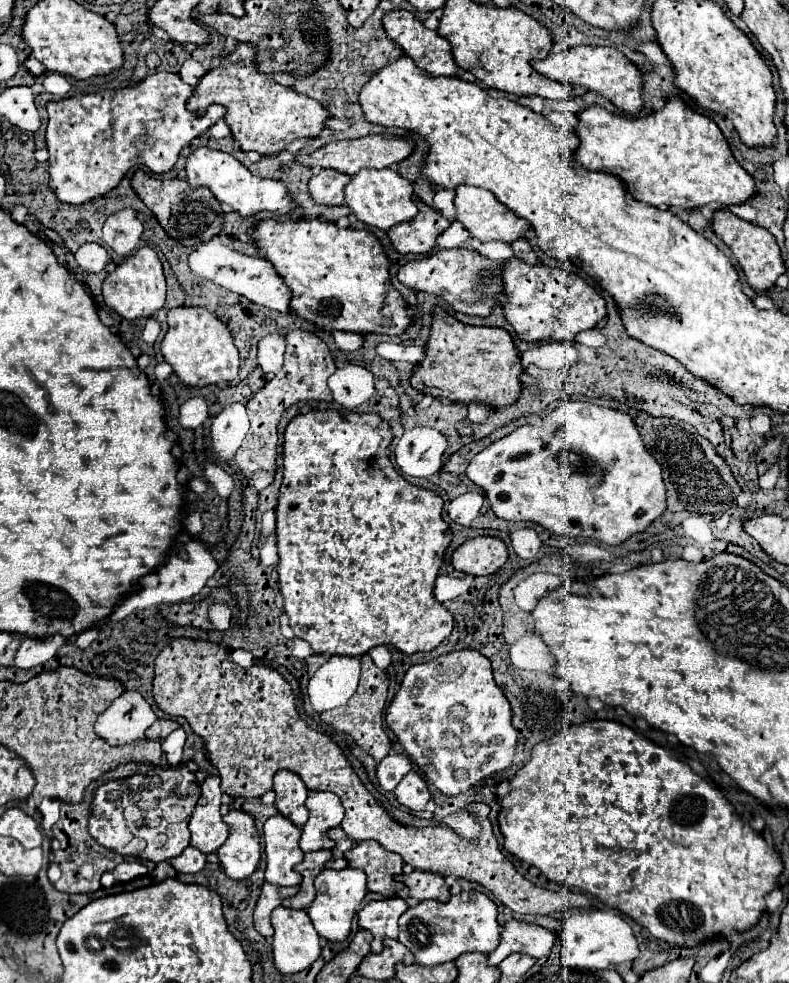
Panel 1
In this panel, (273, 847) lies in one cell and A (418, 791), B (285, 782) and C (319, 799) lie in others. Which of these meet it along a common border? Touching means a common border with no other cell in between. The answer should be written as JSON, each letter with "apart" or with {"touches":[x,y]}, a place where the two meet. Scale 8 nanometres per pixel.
{"A":"apart","B":{"touches":[289,819]},"C":{"touches":[299,840]}}

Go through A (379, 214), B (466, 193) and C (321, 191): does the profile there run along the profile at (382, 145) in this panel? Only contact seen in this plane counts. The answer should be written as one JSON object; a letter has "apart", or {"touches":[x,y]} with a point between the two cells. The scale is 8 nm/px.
{"A":{"touches":[371,168]},"B":"apart","C":{"touches":[335,169]}}

